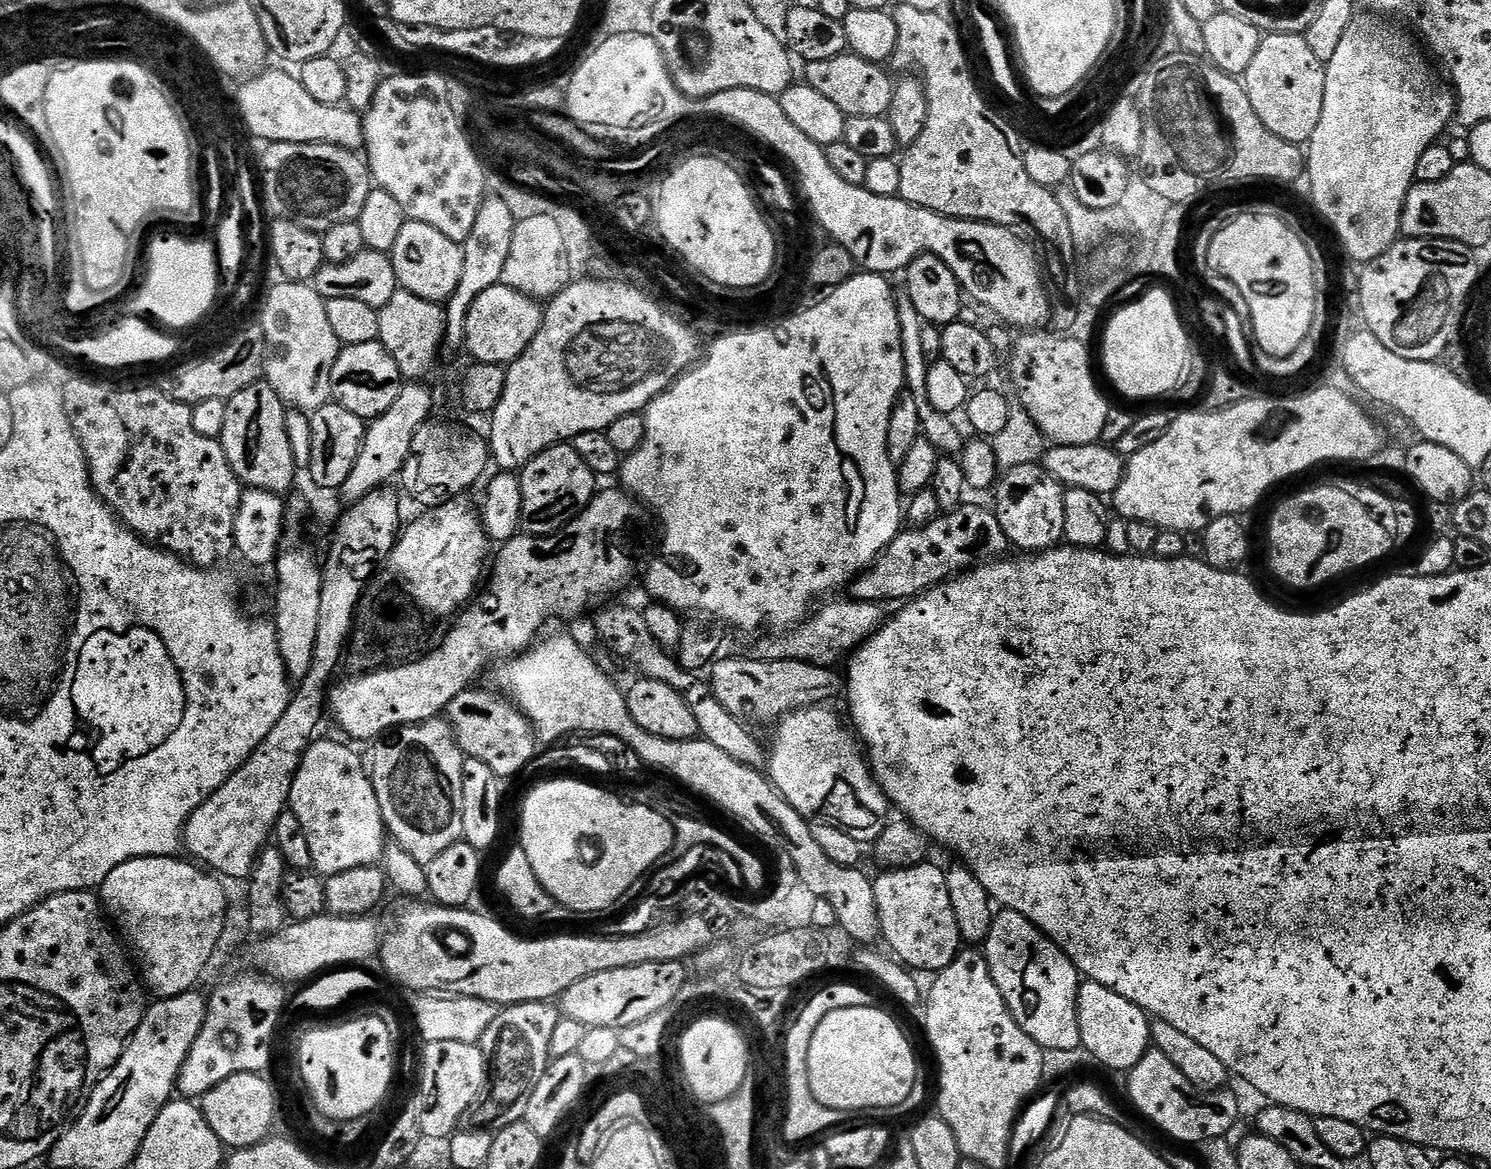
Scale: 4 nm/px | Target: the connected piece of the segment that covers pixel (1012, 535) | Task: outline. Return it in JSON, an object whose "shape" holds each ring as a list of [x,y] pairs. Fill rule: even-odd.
{"shape":[[[1036,464],[1018,465],[1012,469],[1005,471],[999,477],[998,483],[995,485],[996,505],[994,511],[996,518],[1009,545],[1013,549],[1021,548],[1024,554],[1039,554],[1047,552],[1050,548],[1055,548],[1064,540],[1064,494],[1065,489],[1057,484],[1052,476],[1044,471],[1043,467]]]}

